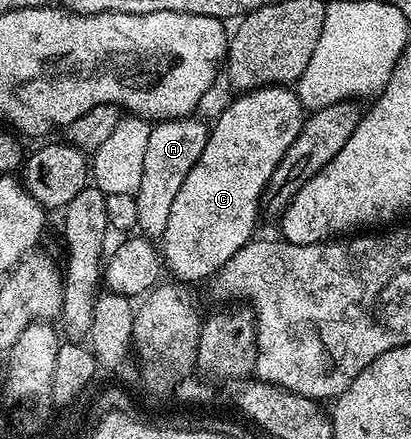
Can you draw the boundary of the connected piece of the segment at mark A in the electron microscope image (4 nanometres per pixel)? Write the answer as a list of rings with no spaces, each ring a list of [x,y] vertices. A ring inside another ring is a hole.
[[[193,116],[160,121],[150,129],[146,153],[143,156],[143,175],[139,190],[134,193],[137,228],[148,239],[160,239],[163,230],[166,229],[171,205],[175,202],[184,179],[206,146],[208,129],[208,125],[202,119]]]

